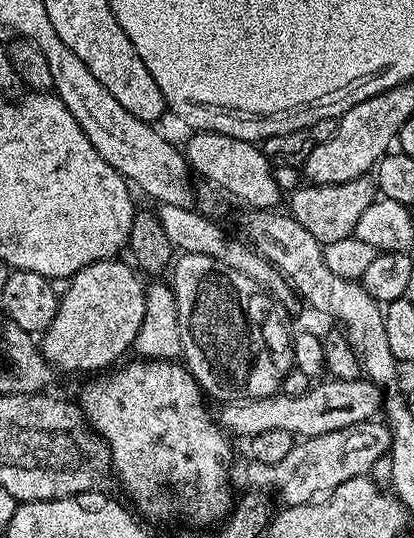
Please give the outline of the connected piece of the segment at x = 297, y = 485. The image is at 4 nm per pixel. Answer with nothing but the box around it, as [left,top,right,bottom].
[231,418,393,508]

